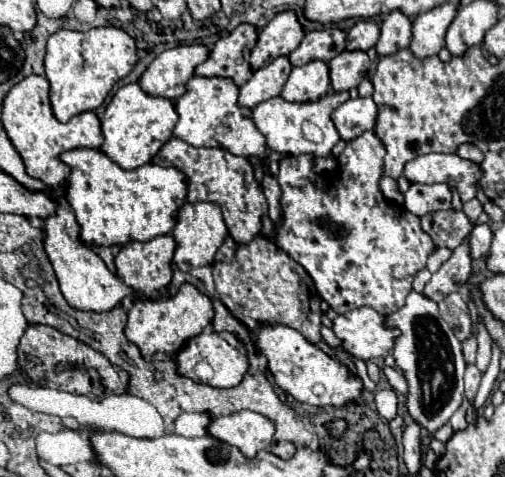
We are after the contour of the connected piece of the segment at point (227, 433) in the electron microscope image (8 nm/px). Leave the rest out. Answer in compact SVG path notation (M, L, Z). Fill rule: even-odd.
M249 410L213 418L207 426L211 438L239 448L245 458L253 458L257 452L265 450L273 442L273 432L271 420Z

